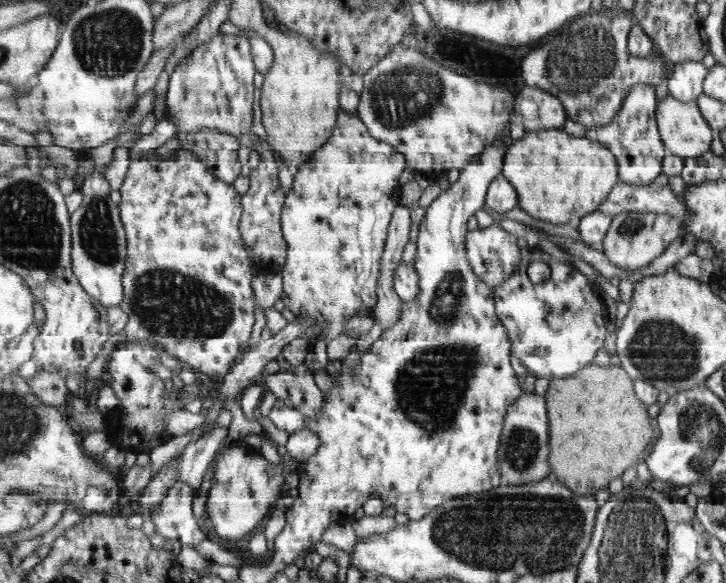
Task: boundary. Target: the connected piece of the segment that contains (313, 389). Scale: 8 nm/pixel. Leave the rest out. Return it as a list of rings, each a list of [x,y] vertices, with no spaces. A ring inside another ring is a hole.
[[[288,371],[279,374],[263,373],[259,384],[271,390],[278,399],[283,400],[290,408],[299,409],[307,417],[319,417],[325,396],[315,384],[310,371]]]

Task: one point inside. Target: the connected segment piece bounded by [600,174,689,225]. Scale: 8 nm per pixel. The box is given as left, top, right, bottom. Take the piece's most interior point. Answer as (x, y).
(658, 197)

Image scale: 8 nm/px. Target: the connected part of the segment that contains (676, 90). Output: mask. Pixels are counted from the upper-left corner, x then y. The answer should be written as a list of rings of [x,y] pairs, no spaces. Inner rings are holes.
[[[702,61],[676,63],[668,78],[669,93],[683,102],[698,100],[703,95],[707,66]]]

